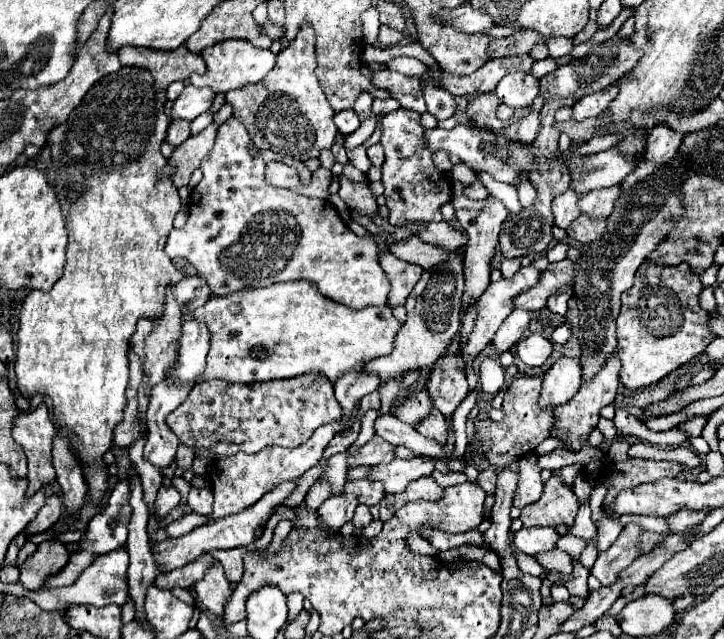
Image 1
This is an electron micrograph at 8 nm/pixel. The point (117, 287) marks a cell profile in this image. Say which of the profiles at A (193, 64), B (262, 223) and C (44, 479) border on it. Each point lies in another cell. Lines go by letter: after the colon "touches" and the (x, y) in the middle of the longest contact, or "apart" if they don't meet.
A: touches (149, 72)
B: touches (165, 245)
C: touches (56, 427)

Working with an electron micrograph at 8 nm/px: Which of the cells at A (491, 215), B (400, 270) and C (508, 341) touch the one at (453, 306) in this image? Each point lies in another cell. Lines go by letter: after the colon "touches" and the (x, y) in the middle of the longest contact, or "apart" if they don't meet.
A: touches (464, 282)
B: touches (413, 288)
C: apart

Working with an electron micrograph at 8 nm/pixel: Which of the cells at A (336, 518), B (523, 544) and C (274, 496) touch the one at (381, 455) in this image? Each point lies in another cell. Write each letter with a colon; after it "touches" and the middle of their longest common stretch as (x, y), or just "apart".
A: apart
B: apart
C: apart

